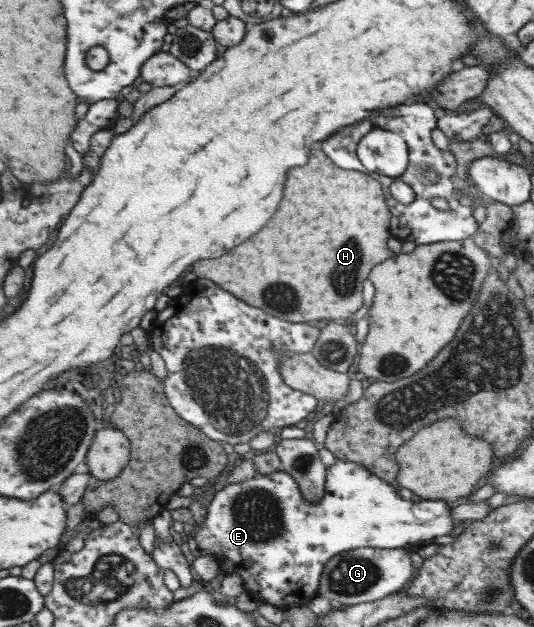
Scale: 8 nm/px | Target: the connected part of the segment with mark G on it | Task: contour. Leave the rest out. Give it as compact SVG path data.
M361 547L338 553L323 565L317 595L325 600L337 601L344 607L373 602L403 590L416 573L417 570L411 567L409 553L403 548Z

